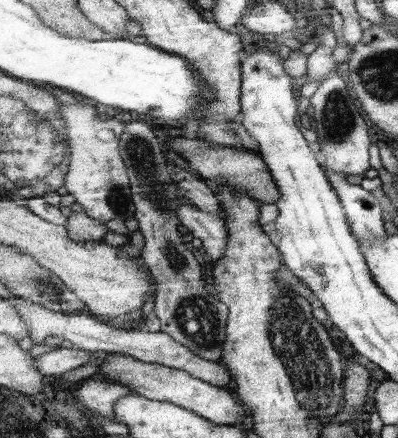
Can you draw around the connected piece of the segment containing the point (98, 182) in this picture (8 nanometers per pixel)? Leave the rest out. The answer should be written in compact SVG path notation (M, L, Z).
M88 104L62 106L67 124L67 140L71 152L69 172L65 176L65 187L75 202L94 220L108 222L114 218L126 221L134 214L134 203L130 198L130 182L126 165L118 152L118 140L124 132L124 124L118 120L106 120Z

